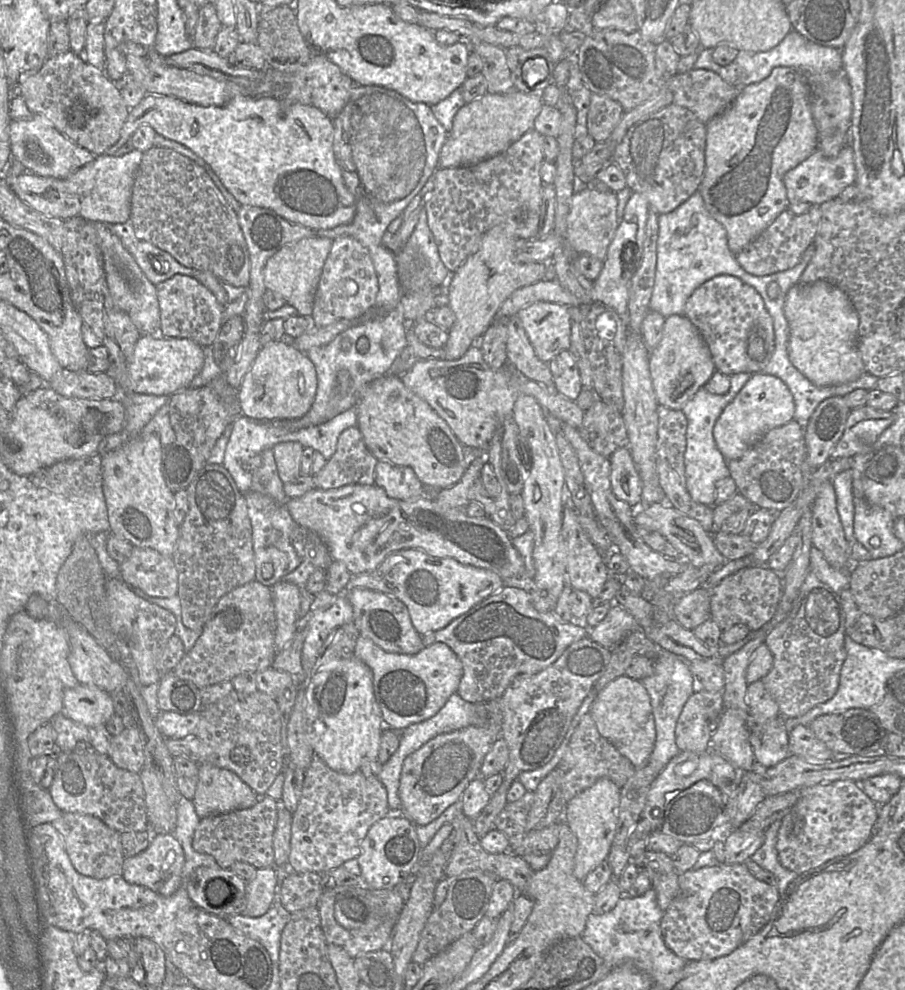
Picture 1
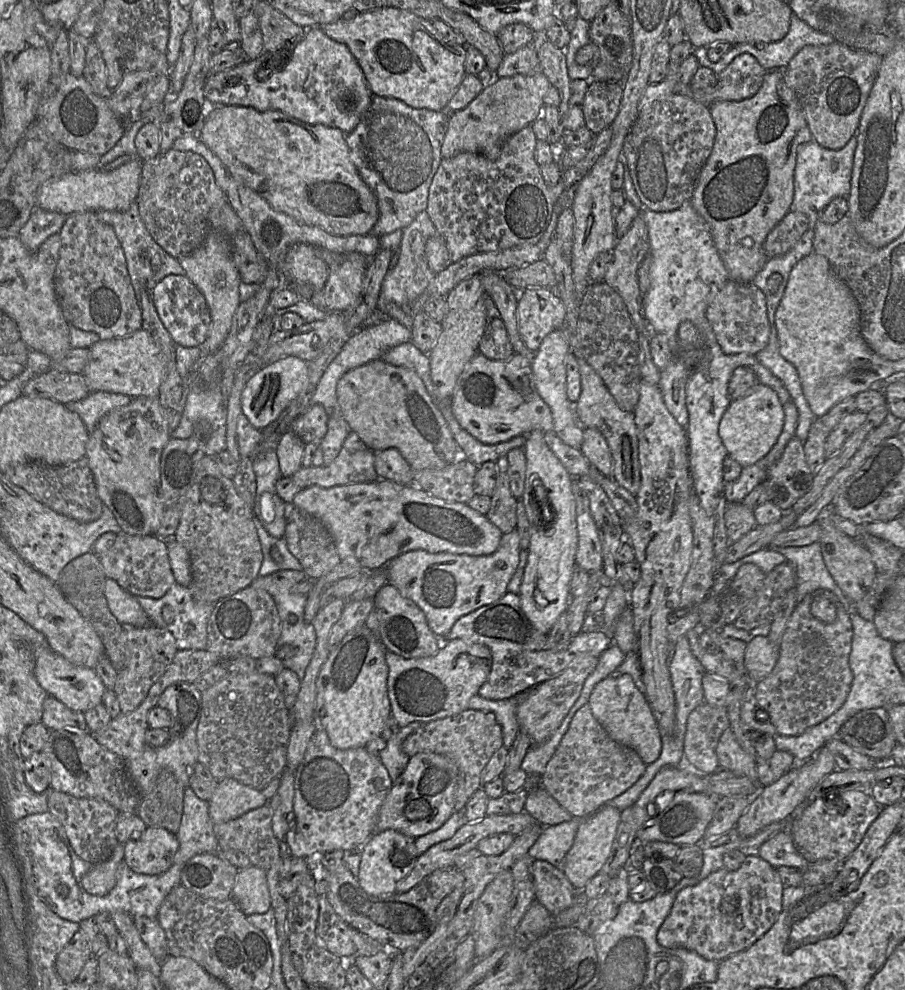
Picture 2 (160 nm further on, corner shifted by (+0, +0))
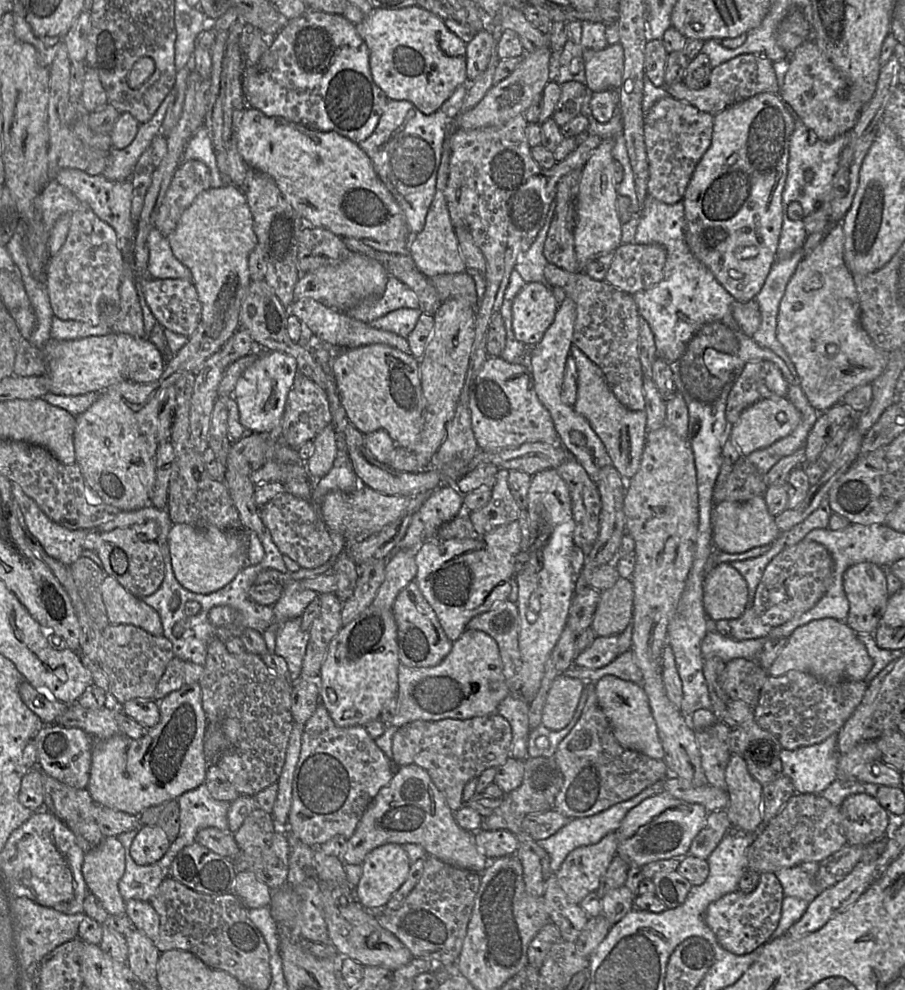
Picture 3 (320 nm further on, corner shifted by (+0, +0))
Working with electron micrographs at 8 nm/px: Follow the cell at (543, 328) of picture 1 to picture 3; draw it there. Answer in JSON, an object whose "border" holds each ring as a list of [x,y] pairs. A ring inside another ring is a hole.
{"border":[[[539,282],[526,283],[512,304],[512,330],[527,346],[541,341],[559,307],[553,288]]]}

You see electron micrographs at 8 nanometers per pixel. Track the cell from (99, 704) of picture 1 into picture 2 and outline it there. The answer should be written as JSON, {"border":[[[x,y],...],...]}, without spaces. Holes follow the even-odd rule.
{"border":[[[42,647],[38,652],[34,672],[39,685],[48,695],[71,710],[84,713],[103,702],[106,688],[95,670],[71,663],[50,647]]]}

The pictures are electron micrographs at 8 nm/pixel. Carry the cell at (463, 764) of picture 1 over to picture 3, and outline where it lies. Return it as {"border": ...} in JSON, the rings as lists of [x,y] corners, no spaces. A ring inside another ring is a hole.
{"border":[[[416,765],[398,767],[390,782],[382,787],[363,813],[353,835],[347,839],[346,851],[341,859],[344,864],[362,865],[366,855],[373,849],[389,843],[399,845],[419,844],[427,852],[447,864],[483,873],[490,860],[477,847],[474,833],[463,830],[456,822],[454,813],[448,806],[445,796],[433,783],[428,772]]]}

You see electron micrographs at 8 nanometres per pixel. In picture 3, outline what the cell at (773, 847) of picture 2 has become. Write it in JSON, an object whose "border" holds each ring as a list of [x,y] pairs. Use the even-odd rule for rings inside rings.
{"border":[[[805,862],[800,865],[777,870],[778,878],[784,897],[795,897],[808,903],[819,895],[814,886],[814,878],[818,871],[817,862]]]}

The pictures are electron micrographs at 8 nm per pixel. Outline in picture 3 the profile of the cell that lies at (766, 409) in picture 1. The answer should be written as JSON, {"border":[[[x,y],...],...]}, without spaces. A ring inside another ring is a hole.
{"border":[[[787,397],[762,399],[743,410],[738,421],[730,426],[729,438],[737,446],[742,457],[746,457],[751,452],[768,447],[789,435],[800,421],[800,412]]]}

